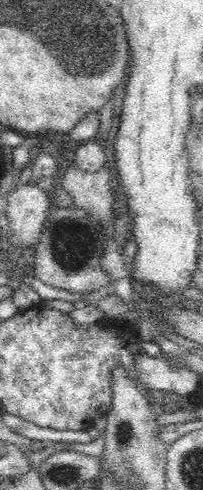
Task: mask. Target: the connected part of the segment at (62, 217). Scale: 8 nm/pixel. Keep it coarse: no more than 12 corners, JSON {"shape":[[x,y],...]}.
{"shape":[[54,205],[34,276],[71,293],[107,285],[102,225]]}

